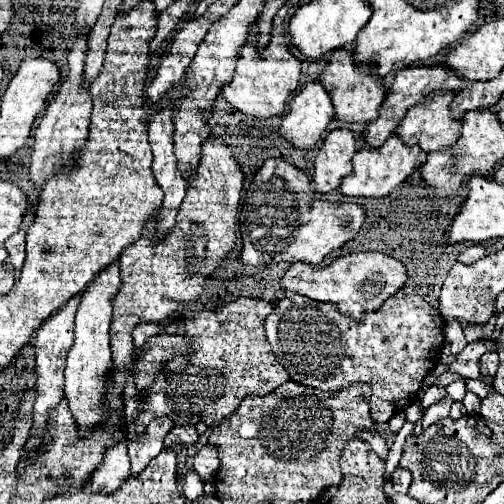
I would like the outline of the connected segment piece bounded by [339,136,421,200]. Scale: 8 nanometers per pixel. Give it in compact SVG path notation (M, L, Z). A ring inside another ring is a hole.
M391 136L381 148L371 150L363 148L353 156L353 174L345 176L345 180L339 186L339 192L343 196L359 196L359 198L385 198L391 194L405 178L409 178L415 172L417 166L417 156L419 156L417 146L405 146L397 136Z

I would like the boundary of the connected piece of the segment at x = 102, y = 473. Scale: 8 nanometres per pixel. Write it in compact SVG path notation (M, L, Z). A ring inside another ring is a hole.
M121 434L117 444L105 452L103 462L97 466L97 470L91 472L91 492L111 494L127 480L127 476L131 476L131 460L127 456L127 438Z

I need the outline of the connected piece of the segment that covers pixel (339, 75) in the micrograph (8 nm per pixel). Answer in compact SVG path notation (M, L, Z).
M341 48L341 50L335 50L329 56L327 68L321 74L321 82L323 82L325 90L327 90L327 94L331 96L337 120L361 122L361 124L367 124L367 122L375 120L377 110L379 110L379 106L383 104L383 98L385 98L385 88L381 84L381 78L371 74L371 68L363 70L363 68L355 66L353 54L349 50Z

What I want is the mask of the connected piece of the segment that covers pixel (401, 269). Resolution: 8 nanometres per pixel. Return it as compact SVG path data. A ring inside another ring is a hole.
M353 252L349 256L337 258L333 264L323 268L309 266L303 262L291 264L281 278L281 286L317 302L331 302L337 306L339 312L345 312L351 318L359 320L361 314L377 310L405 284L405 280L407 270L399 260L381 252Z

